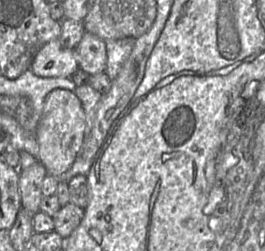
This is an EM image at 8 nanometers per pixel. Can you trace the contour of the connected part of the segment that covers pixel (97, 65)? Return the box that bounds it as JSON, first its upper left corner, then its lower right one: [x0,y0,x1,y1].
[74,31,107,75]

